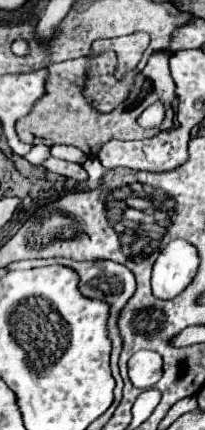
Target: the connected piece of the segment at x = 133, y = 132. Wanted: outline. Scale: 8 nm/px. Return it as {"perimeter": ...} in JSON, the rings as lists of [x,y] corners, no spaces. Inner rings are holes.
{"perimeter":[[[79,58],[79,60],[69,60],[61,62],[61,64],[53,64],[49,66],[49,72],[47,72],[47,78],[45,78],[45,94],[35,102],[33,110],[21,118],[17,122],[17,136],[27,142],[27,144],[47,144],[47,146],[53,146],[53,144],[69,144],[69,146],[75,146],[79,148],[85,156],[97,156],[99,148],[111,140],[111,138],[119,138],[119,140],[143,140],[145,138],[145,130],[137,124],[137,118],[143,114],[143,110],[153,104],[153,102],[163,102],[167,106],[167,126],[159,126],[161,130],[163,128],[169,128],[171,126],[171,118],[173,118],[173,112],[171,112],[171,100],[173,100],[173,80],[169,76],[169,64],[147,64],[145,70],[135,78],[131,90],[129,90],[129,96],[113,110],[113,112],[107,112],[107,114],[99,114],[95,112],[93,108],[89,108],[89,104],[85,102],[85,98],[81,96],[81,88],[85,84],[86,69],[90,66],[90,58]]]}

